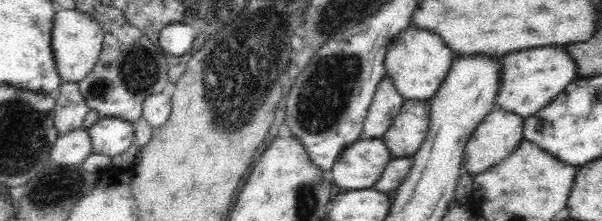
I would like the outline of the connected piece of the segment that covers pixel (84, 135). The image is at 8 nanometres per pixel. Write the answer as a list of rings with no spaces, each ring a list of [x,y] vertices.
[[[83,129],[71,130],[58,135],[49,154],[51,161],[65,166],[77,166],[93,153],[89,133]]]

